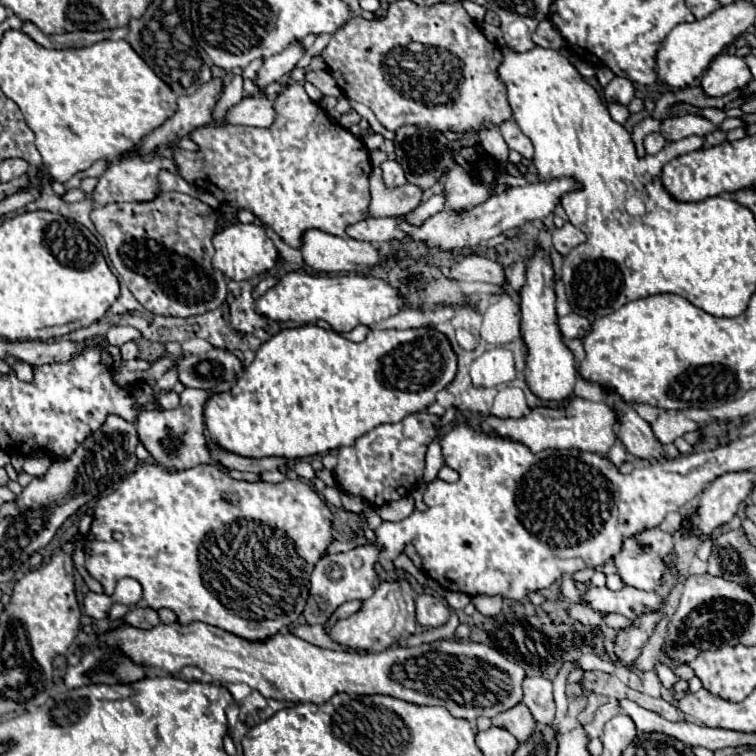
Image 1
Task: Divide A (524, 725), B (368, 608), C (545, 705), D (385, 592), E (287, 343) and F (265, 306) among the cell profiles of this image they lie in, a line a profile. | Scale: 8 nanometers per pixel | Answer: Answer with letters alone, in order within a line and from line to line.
A
B D
C
E
F

